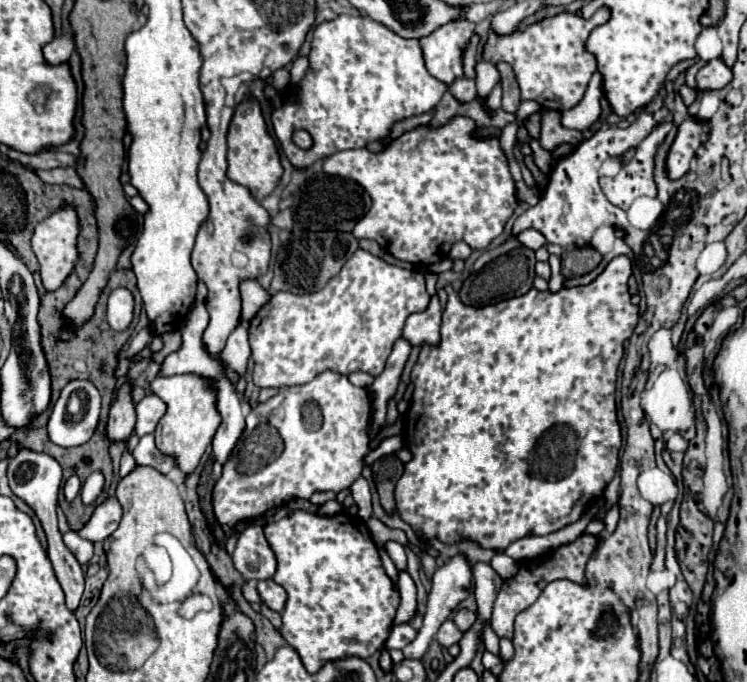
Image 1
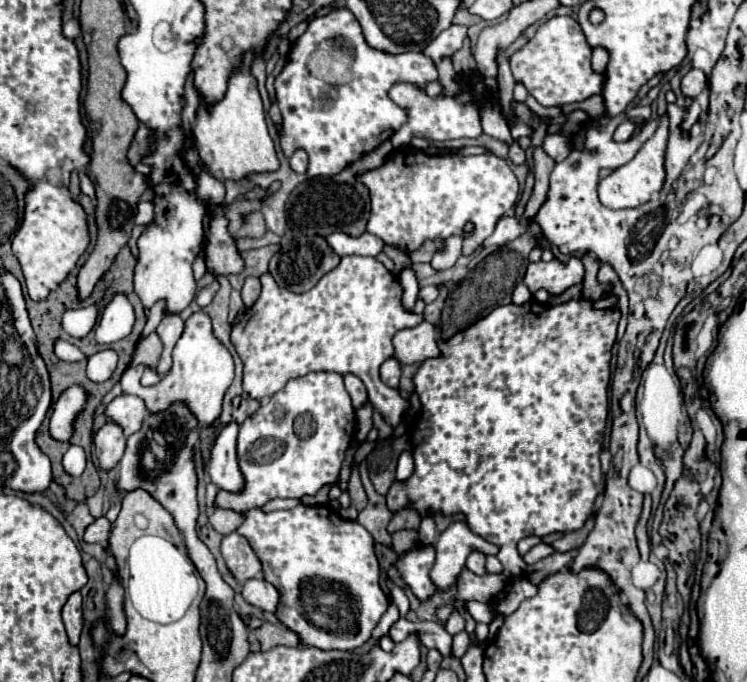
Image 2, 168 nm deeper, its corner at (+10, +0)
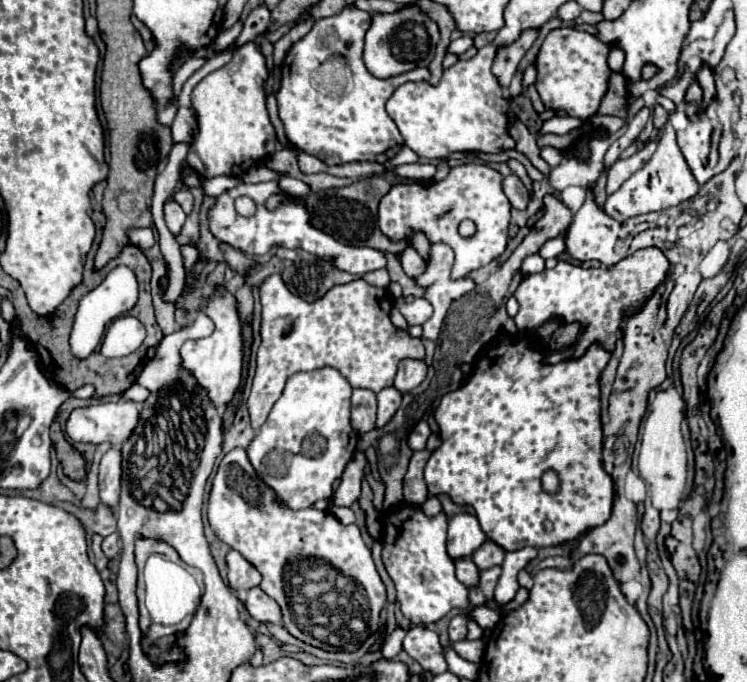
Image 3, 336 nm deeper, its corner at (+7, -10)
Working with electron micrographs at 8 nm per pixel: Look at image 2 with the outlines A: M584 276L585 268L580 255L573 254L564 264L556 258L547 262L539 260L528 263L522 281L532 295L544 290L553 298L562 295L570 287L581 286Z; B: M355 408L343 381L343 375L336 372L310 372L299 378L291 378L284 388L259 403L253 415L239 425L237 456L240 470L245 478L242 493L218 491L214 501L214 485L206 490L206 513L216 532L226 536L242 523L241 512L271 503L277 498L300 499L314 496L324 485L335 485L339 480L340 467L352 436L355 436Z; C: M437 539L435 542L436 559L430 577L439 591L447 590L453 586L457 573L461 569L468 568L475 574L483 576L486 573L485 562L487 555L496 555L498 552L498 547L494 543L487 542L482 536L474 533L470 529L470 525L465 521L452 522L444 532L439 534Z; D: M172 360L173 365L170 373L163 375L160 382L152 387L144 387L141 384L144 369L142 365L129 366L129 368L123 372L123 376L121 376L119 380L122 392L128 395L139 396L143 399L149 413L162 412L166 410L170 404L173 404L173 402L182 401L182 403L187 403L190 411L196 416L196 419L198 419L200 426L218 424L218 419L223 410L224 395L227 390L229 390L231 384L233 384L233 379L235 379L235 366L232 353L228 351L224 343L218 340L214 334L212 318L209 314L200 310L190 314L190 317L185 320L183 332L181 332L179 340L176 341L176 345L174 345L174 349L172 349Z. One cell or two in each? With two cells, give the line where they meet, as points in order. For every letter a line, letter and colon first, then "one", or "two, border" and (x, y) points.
A: one
B: two, border (215, 501), (219, 507), (227, 507), (240, 513)
C: two, border (487, 554), (474, 549), (467, 556), (465, 567)
D: one

